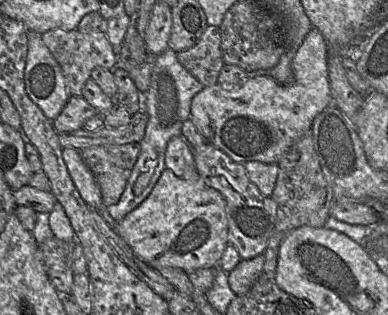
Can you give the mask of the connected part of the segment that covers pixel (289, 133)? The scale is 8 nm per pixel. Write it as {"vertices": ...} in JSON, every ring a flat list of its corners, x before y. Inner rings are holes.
{"vertices":[[313,27,306,35,292,59,291,67,294,82,290,85,281,85,269,76,250,75,237,85,217,83,204,87,192,98,190,119,208,143,222,150,233,161,278,163,295,143,307,132,311,132,316,116,328,106,334,105,328,79,328,45,318,29]]}

